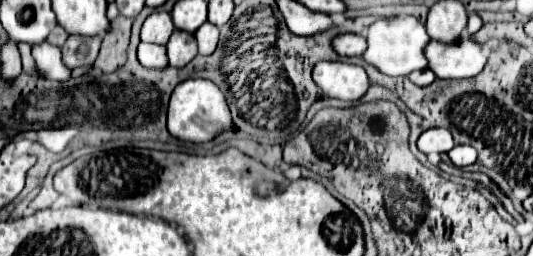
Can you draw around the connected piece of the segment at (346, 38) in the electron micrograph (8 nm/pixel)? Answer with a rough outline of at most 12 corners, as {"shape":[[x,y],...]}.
{"shape":[[356,33],[336,35],[334,51],[342,57],[362,55],[366,39]]}

